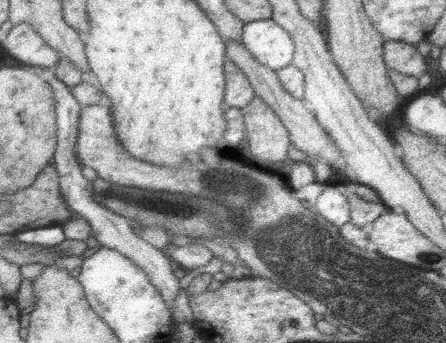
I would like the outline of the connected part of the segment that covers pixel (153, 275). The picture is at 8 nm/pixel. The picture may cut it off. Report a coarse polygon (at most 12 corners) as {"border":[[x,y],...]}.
{"border":[[57,77],[55,169],[67,209],[101,247],[139,267],[173,313],[175,265],[133,233],[133,223],[91,199],[81,177],[81,103]]}

